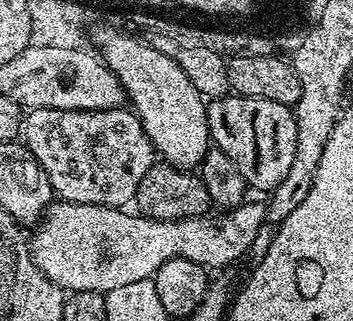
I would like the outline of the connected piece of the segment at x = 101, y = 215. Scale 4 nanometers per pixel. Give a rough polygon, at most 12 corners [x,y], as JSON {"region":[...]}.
{"region":[[53,201],[33,260],[65,292],[152,278],[171,258],[228,266],[268,222]]}

